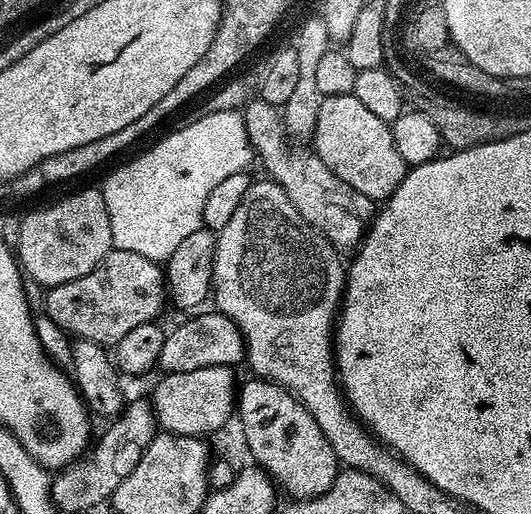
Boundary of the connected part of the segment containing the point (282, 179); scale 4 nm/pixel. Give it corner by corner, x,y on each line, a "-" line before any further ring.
253,98
243,109
242,115
255,159
261,160
265,170
268,171
265,173
275,184
282,186
282,190
286,190
286,198
294,206
294,210
298,210
298,214
302,214
302,218
306,218
306,222
310,222
314,231
321,232
332,243
333,248
337,250
355,249
363,241
364,233
367,232
369,224
372,223
373,200
366,198
366,194
358,194
358,190
354,190
354,186
346,186
346,182
342,182
342,178
338,178
338,174
334,174
334,170
330,170
326,166
326,162
322,162
322,158
316,156
315,151
305,147
306,149
300,148
297,152
292,152
291,146
288,145
290,137
284,131
284,118
277,105
268,104
259,98

